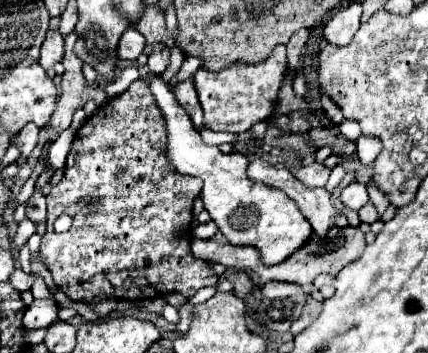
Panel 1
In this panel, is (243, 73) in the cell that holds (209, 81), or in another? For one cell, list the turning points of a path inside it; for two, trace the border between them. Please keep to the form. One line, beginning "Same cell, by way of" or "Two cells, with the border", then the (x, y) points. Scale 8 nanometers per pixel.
Same cell, by way of (227, 87)

